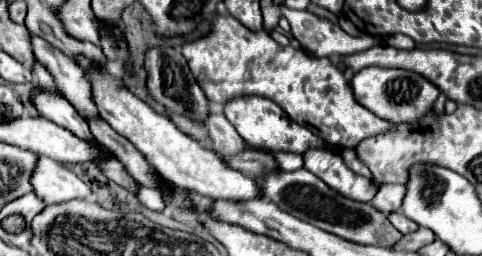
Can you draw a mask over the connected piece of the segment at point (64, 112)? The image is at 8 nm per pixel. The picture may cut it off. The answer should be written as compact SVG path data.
M38 88L34 92L34 104L44 118L52 120L54 124L58 124L62 128L68 128L70 132L74 132L74 136L78 136L86 142L96 142L94 136L90 136L88 124L78 116L78 112L72 108L72 104L66 98L54 96L54 94Z

